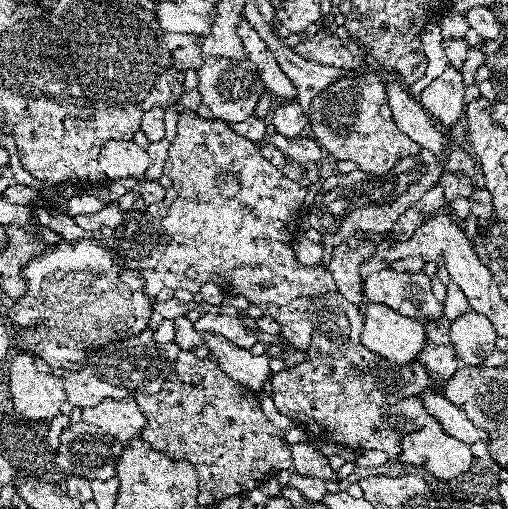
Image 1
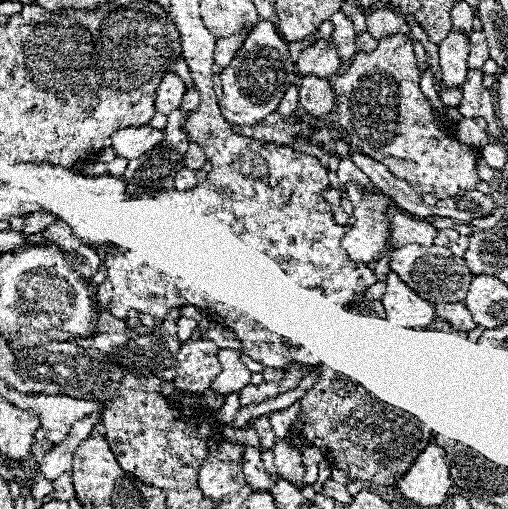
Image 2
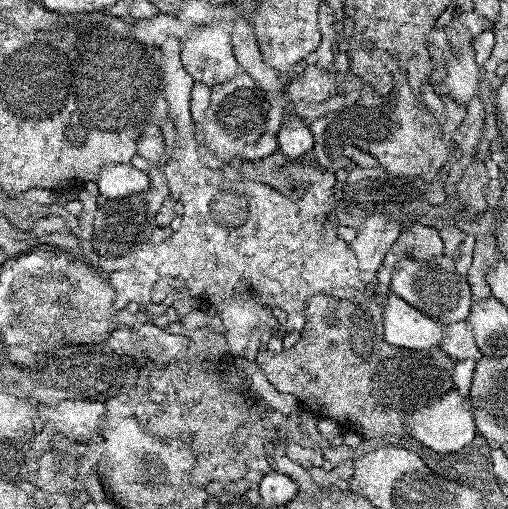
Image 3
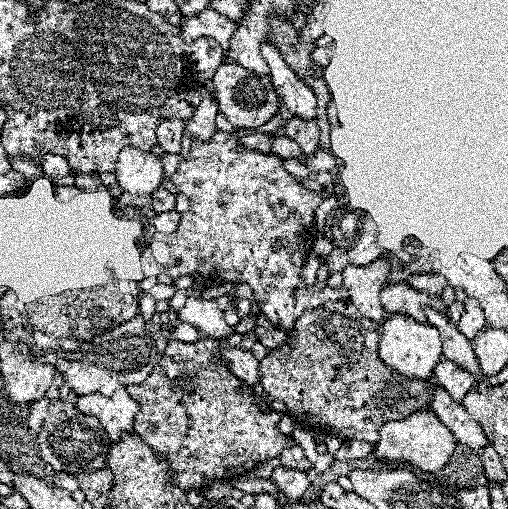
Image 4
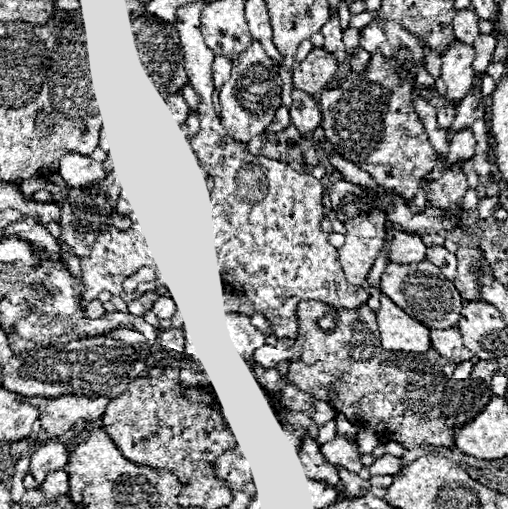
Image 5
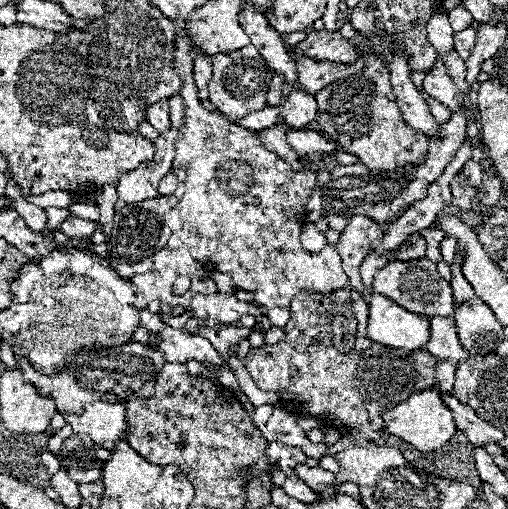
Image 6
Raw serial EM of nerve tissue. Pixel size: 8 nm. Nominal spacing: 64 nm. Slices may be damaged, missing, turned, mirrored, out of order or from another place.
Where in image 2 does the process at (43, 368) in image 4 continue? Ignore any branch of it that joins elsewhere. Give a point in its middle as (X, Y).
(12, 429)

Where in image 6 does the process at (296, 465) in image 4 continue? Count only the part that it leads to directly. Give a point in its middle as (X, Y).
(283, 429)

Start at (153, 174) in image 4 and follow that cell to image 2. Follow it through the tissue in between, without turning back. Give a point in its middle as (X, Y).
(134, 142)

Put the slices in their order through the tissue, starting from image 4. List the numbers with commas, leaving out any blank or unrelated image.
4, 1, 6, 3, 5, 2

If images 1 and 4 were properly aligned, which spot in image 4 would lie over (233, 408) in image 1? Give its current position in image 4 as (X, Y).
(218, 398)

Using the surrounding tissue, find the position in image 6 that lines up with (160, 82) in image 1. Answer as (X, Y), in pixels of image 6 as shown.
(168, 75)

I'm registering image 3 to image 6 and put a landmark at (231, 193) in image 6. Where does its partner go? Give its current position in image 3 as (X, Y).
(227, 225)

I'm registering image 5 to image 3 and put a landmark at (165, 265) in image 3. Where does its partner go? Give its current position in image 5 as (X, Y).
(131, 255)

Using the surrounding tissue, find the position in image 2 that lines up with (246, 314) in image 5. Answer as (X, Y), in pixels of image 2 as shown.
(234, 343)

